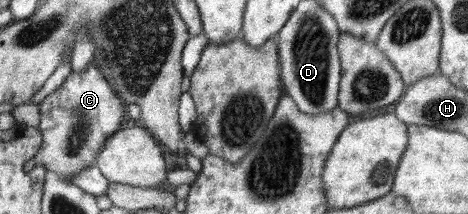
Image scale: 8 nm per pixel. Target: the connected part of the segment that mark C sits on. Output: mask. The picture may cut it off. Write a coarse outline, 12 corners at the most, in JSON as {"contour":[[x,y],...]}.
{"contour":[[95,62],[40,103],[31,164],[96,165],[127,105]]}

